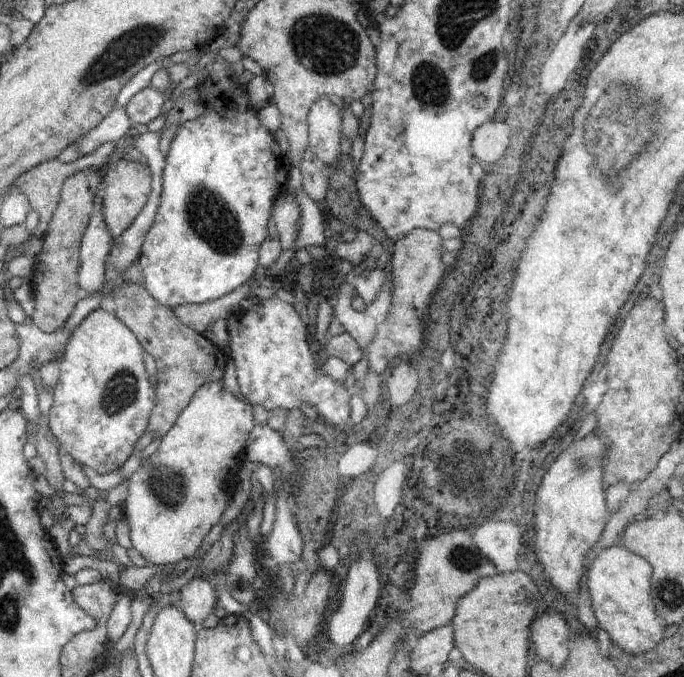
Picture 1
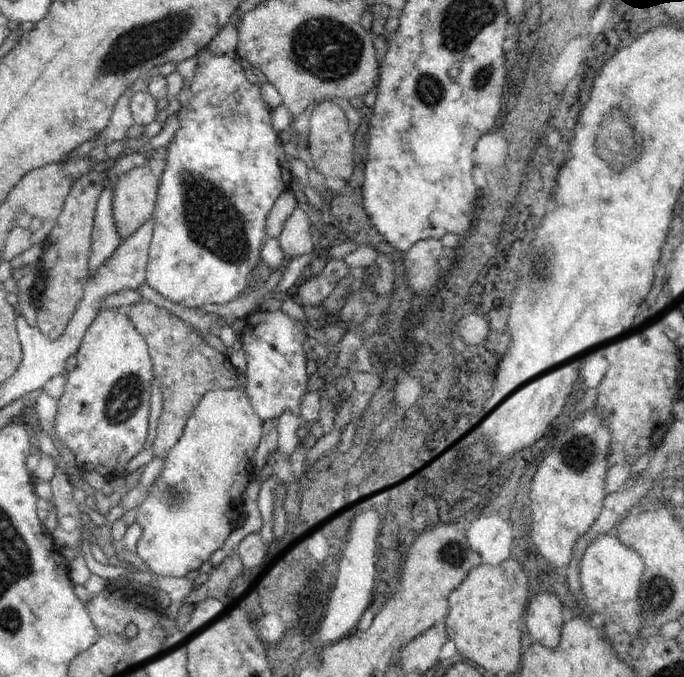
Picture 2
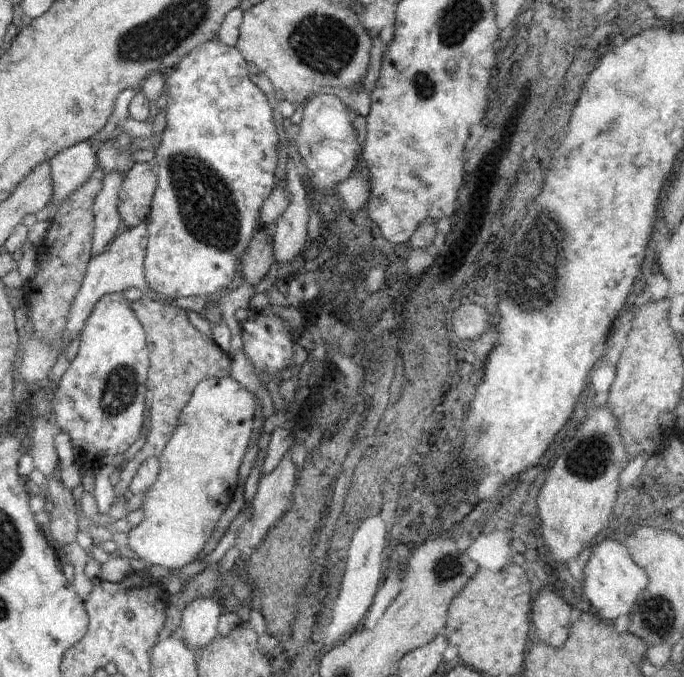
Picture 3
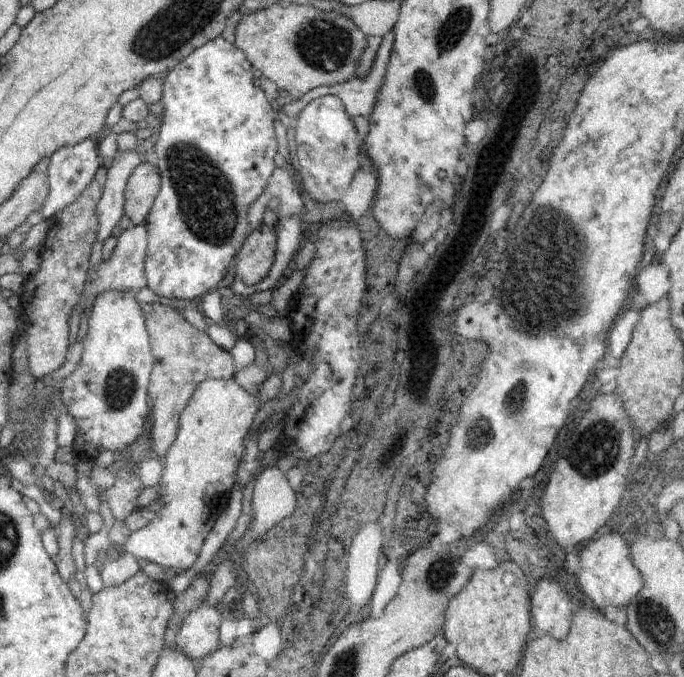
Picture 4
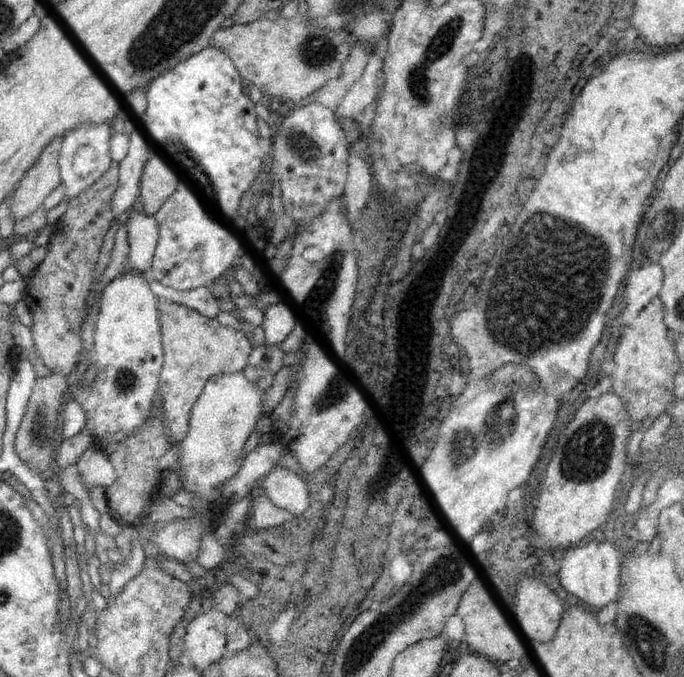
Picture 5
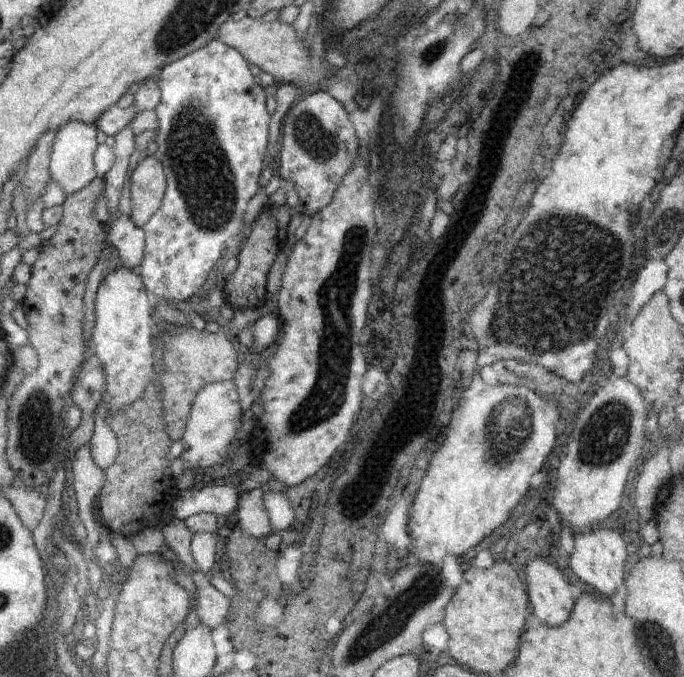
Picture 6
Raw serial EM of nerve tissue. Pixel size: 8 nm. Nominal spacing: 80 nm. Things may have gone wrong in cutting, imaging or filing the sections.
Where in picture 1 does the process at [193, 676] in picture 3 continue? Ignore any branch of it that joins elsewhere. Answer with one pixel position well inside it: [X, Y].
[171, 642]

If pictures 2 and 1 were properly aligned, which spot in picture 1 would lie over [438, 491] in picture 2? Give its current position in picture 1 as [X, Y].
[443, 498]

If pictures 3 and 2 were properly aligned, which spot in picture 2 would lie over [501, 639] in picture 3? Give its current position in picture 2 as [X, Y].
[496, 632]

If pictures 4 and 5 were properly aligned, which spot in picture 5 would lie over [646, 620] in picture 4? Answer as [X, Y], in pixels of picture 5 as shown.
[637, 627]

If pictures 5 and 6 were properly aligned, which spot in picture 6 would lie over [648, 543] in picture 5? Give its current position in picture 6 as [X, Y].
[658, 536]

